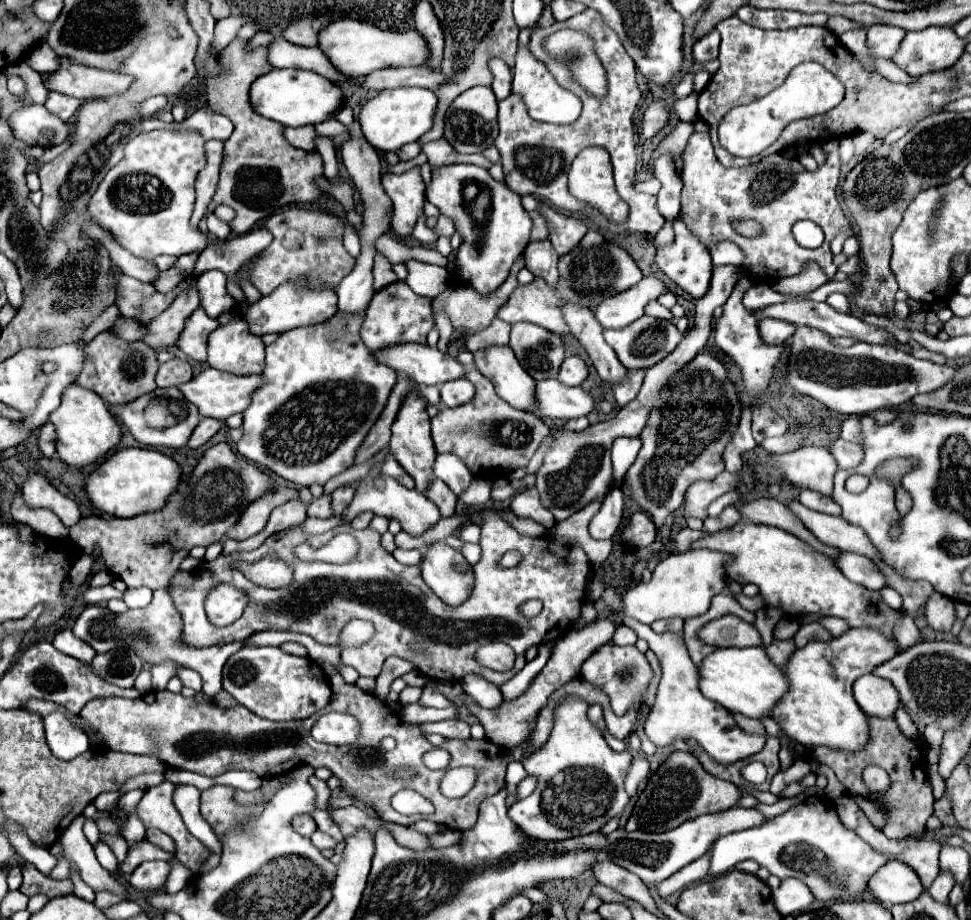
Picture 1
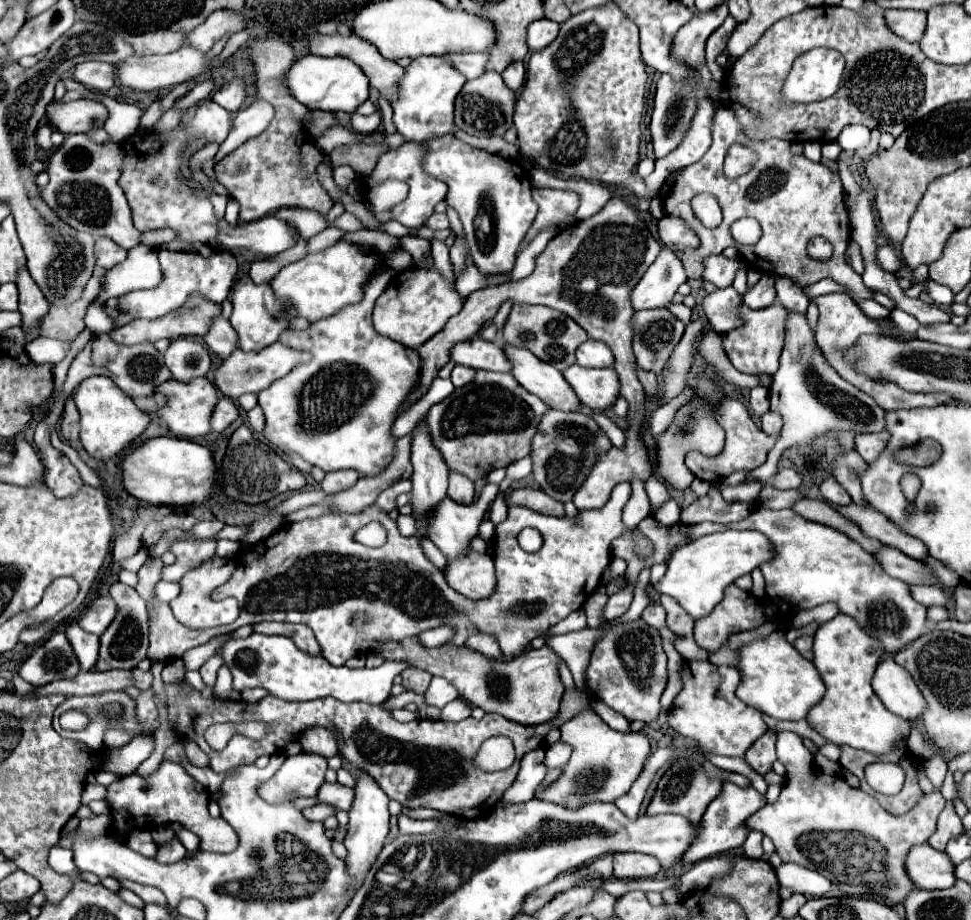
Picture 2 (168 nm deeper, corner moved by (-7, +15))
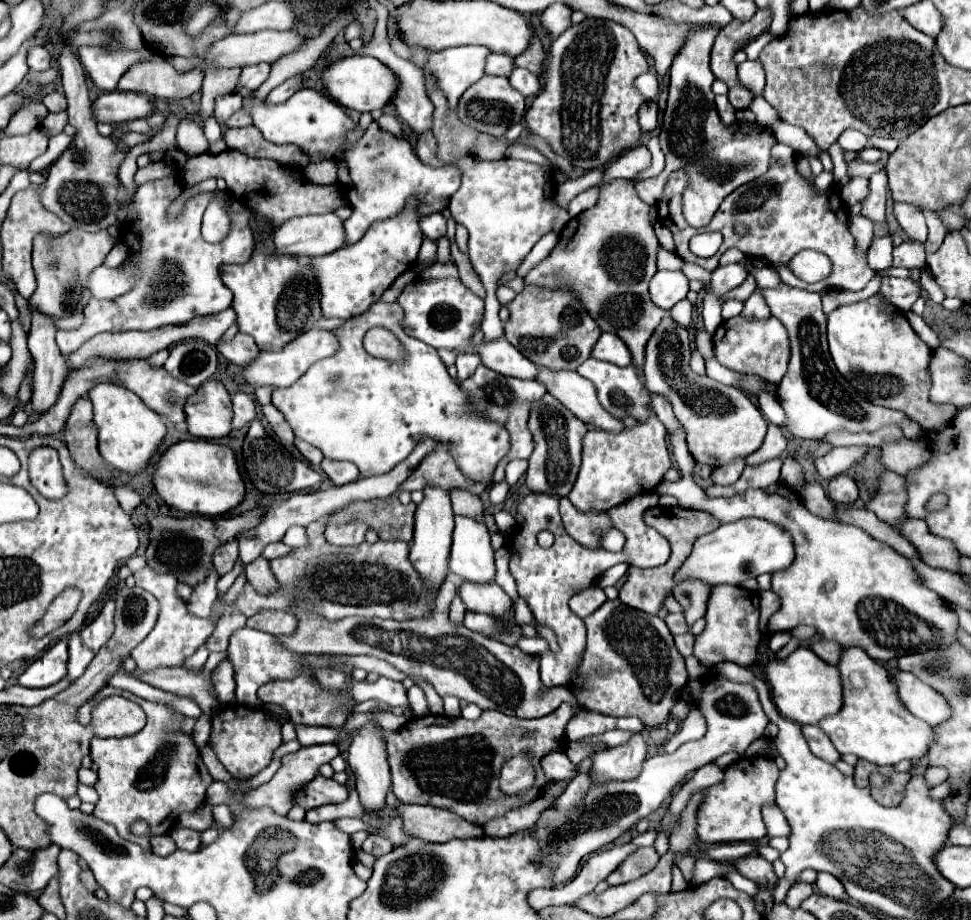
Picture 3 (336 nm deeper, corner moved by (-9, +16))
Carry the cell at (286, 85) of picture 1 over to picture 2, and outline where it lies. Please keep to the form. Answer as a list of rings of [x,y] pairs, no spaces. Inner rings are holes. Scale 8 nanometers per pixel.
[[[321,55],[299,57],[283,75],[281,83],[289,89],[291,97],[295,97],[307,109],[321,109],[321,111],[353,113],[369,95],[369,81],[363,75],[363,71],[343,57],[321,57]]]

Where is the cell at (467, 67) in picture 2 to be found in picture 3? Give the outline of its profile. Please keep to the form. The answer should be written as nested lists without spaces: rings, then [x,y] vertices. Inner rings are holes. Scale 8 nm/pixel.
[[[495,52],[487,58],[487,64],[485,64],[485,72],[493,76],[509,76],[513,68],[515,68],[515,62],[511,56],[495,54]]]

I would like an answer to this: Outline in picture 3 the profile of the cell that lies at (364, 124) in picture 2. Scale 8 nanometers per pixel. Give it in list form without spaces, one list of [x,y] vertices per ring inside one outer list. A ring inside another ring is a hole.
[[[383,114],[383,116],[377,120],[377,124],[379,124],[385,132],[391,132],[391,134],[395,134],[395,136],[403,136],[403,126],[401,126],[401,122],[399,122],[395,116]]]

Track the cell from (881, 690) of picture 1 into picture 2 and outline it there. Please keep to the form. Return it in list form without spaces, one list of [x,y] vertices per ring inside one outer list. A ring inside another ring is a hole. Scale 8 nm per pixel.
[[[891,655],[877,663],[871,687],[883,705],[903,719],[917,719],[925,711],[923,695],[911,673],[897,665]]]

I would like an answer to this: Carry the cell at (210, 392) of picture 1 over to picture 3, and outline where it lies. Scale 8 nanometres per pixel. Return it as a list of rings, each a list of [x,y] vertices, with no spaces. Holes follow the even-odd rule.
[[[313,328],[313,330],[297,336],[281,352],[259,352],[259,356],[243,368],[243,376],[245,376],[245,382],[249,382],[253,386],[265,386],[265,384],[289,386],[289,384],[297,382],[297,378],[301,378],[309,366],[313,366],[317,360],[333,356],[333,352],[337,352],[337,336],[333,334],[333,330]]]

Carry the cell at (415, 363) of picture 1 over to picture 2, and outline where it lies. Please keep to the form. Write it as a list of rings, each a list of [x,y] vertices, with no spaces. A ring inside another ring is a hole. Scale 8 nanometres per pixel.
[[[479,337],[455,345],[455,349],[451,349],[451,361],[457,365],[473,367],[473,369],[489,369],[489,371],[511,369],[511,363],[507,361],[503,349]]]

